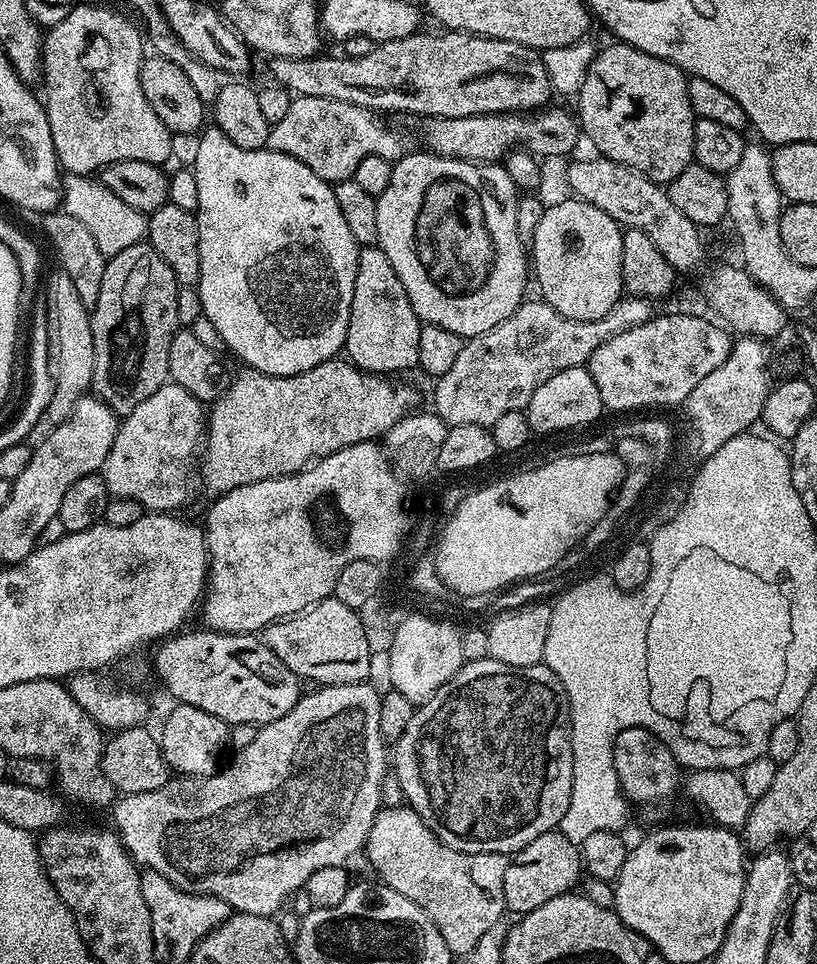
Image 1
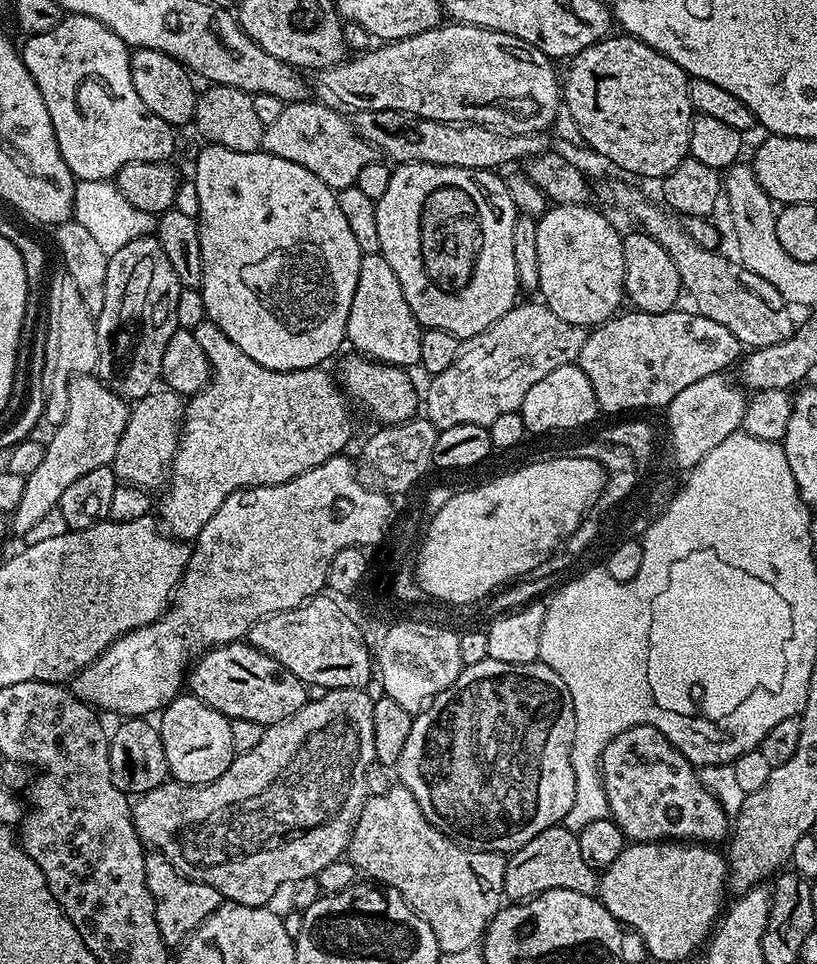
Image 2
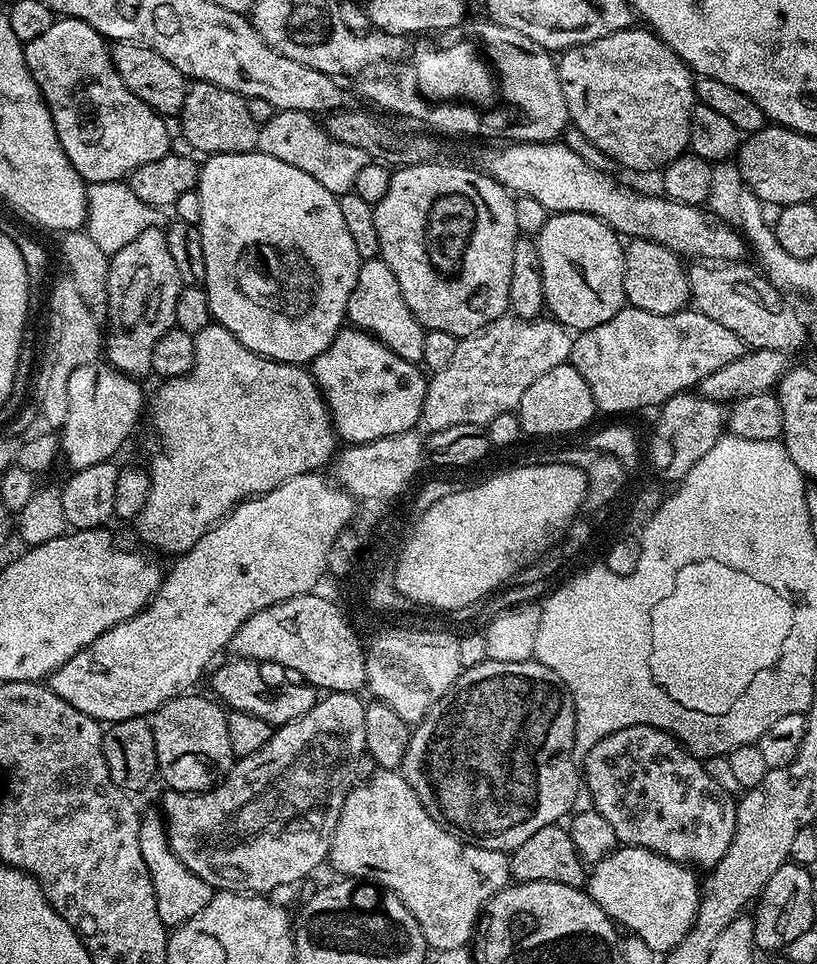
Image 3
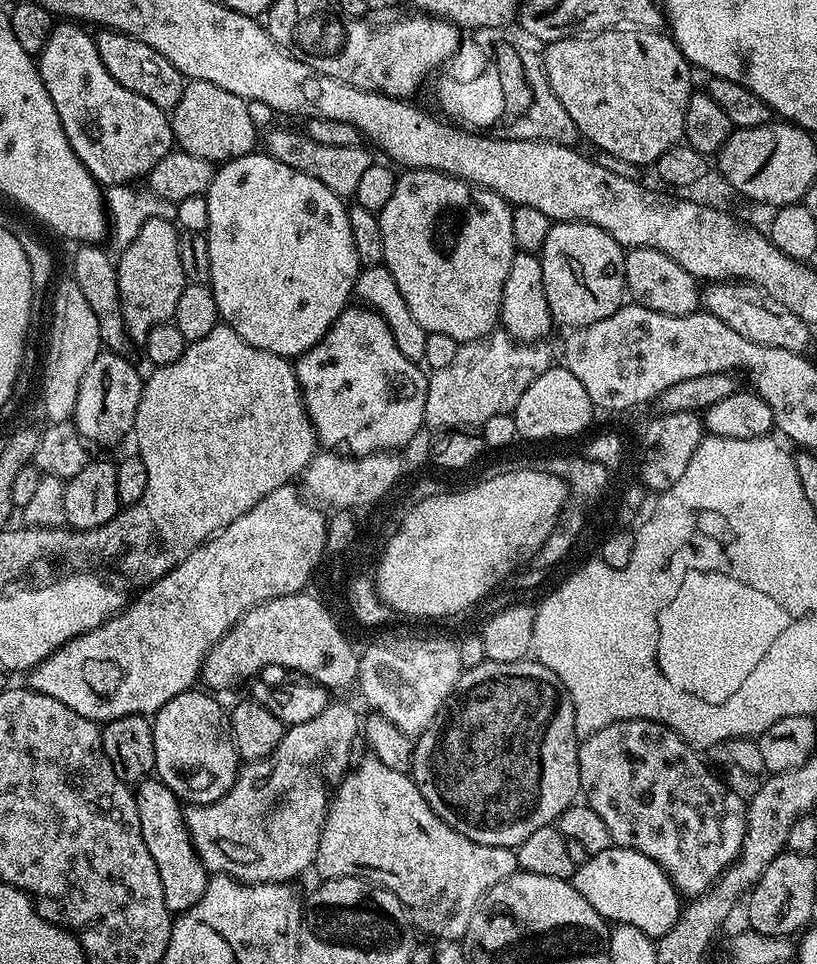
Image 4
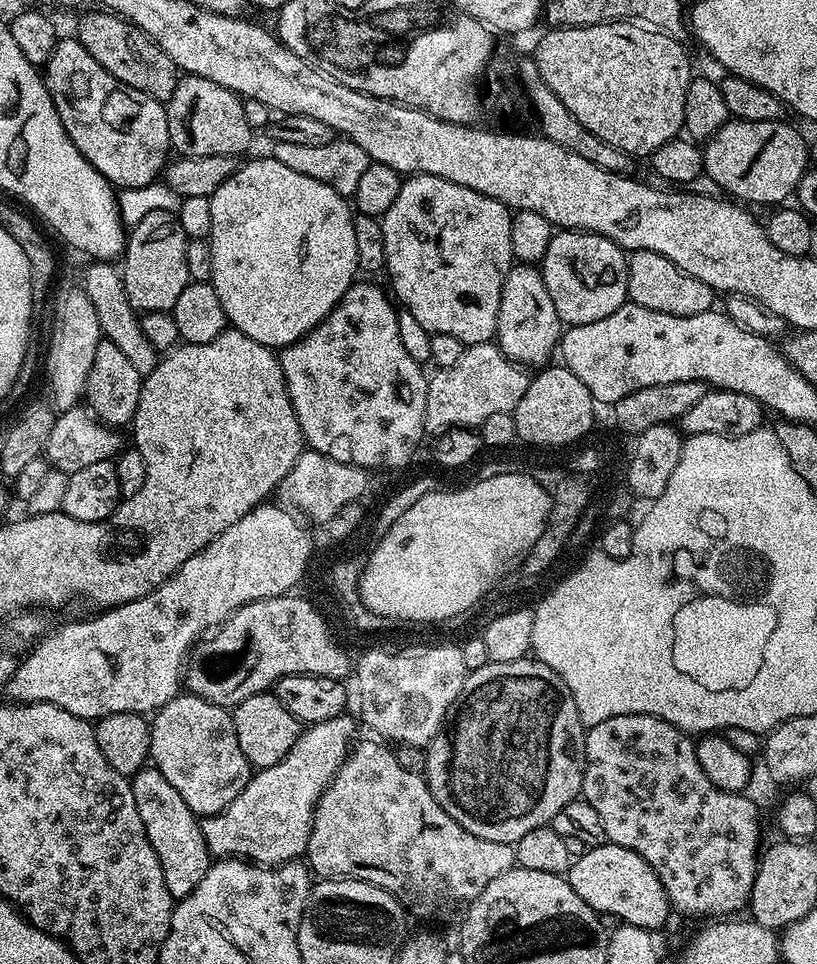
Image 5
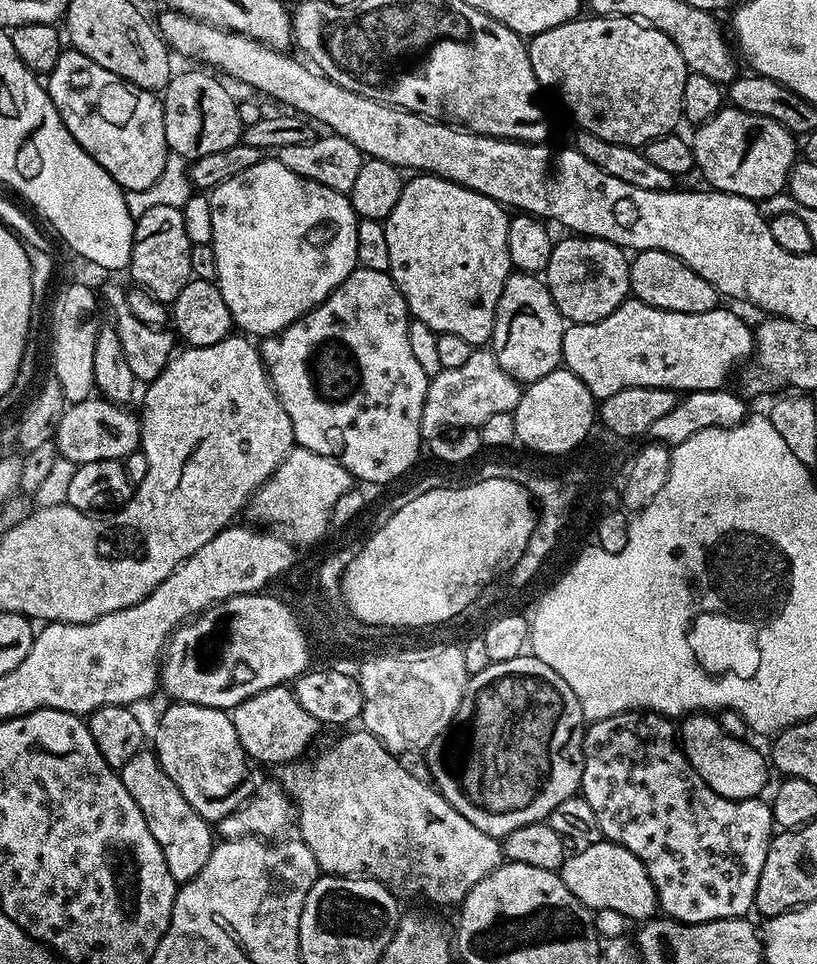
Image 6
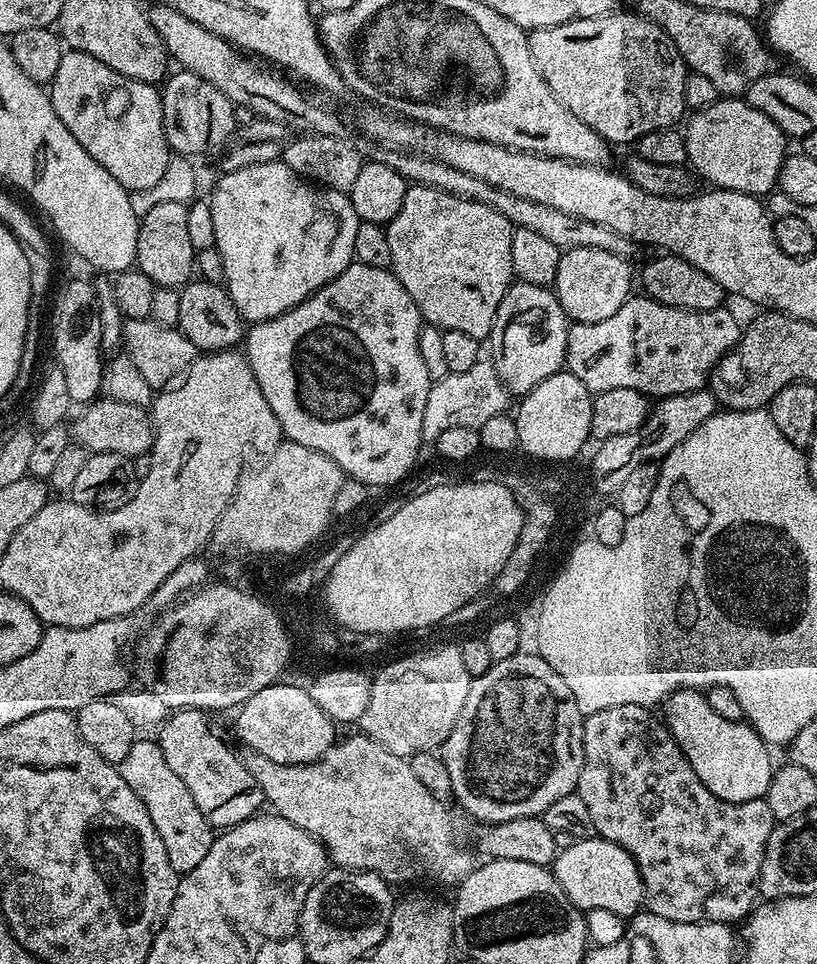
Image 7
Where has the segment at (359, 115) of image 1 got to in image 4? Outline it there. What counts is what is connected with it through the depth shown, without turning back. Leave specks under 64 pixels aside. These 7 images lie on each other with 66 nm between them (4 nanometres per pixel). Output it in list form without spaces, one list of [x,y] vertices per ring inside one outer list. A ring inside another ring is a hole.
[[[273,126],[263,133],[262,148],[267,156],[298,170],[302,174],[310,174],[310,178],[318,178],[326,190],[341,198],[355,197],[358,181],[366,171],[366,166],[374,163],[374,156],[364,146],[328,146],[314,142],[304,130],[295,132],[292,128]]]

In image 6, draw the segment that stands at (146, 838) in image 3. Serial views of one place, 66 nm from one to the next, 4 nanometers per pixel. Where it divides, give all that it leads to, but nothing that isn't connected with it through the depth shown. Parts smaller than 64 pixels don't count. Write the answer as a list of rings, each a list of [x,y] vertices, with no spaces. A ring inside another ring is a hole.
[[[142,750],[138,754],[134,754],[134,758],[130,758],[130,762],[126,762],[126,766],[122,766],[118,771],[122,786],[126,786],[126,790],[130,790],[130,798],[134,798],[134,802],[138,802],[138,810],[142,810],[142,814],[146,818],[146,826],[150,826],[150,834],[154,834],[154,842],[158,842],[158,846],[162,846],[162,854],[166,858],[166,866],[170,866],[172,877],[177,882],[194,878],[198,874],[198,870],[202,870],[202,866],[206,866],[206,858],[210,858],[212,853],[214,847],[213,825],[209,821],[203,820],[194,810],[194,806],[190,806],[190,802],[186,802],[186,798],[182,798],[182,790],[178,790],[178,786],[174,786],[174,782],[170,782],[166,770],[162,770],[162,766],[158,762],[155,751]]]

